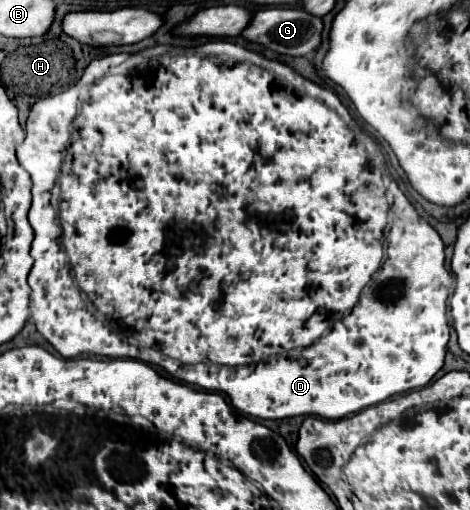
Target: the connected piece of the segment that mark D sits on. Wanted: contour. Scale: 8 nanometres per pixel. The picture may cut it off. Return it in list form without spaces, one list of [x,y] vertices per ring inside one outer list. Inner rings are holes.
[[[226,40],[208,41],[203,45],[186,49],[176,46],[156,46],[156,48],[142,50],[138,54],[119,53],[114,56],[106,56],[106,58],[94,60],[92,64],[89,64],[81,80],[84,80],[84,84],[88,84],[89,88],[86,87],[87,85],[82,85],[79,80],[65,91],[48,95],[48,98],[42,98],[32,106],[30,116],[26,120],[26,138],[16,150],[20,166],[32,176],[32,182],[34,182],[30,224],[36,232],[36,238],[34,238],[32,250],[30,250],[30,254],[34,258],[34,266],[28,276],[28,284],[32,288],[32,296],[30,296],[32,320],[34,320],[38,332],[64,358],[74,358],[74,356],[92,352],[92,354],[110,356],[110,358],[126,358],[128,356],[128,358],[142,360],[142,362],[150,364],[150,354],[146,354],[144,348],[160,350],[164,356],[170,356],[170,358],[162,358],[162,368],[172,378],[176,378],[184,384],[190,384],[190,386],[200,386],[204,390],[226,392],[230,396],[234,408],[238,408],[240,412],[244,412],[248,416],[264,418],[264,420],[266,418],[280,420],[280,418],[292,418],[292,416],[318,416],[318,418],[326,418],[326,420],[340,420],[340,418],[360,412],[368,406],[380,404],[380,402],[392,398],[394,394],[402,394],[402,392],[408,392],[414,388],[424,388],[436,376],[436,372],[442,368],[444,356],[446,356],[446,344],[448,344],[446,308],[448,297],[454,288],[454,277],[450,271],[446,270],[446,264],[444,264],[444,242],[438,236],[438,232],[426,220],[422,220],[418,216],[418,212],[414,210],[414,206],[410,204],[406,195],[402,194],[396,180],[388,171],[385,156],[378,145],[372,142],[370,136],[364,136],[360,132],[360,126],[332,90],[320,88],[318,84],[302,78],[300,74],[296,74],[290,66],[286,66],[282,62],[268,60],[258,52],[250,52],[242,46],[226,42]],[[118,64],[122,64],[120,72],[108,74],[108,70]],[[60,172],[62,172],[62,176],[60,176],[58,216],[56,216],[56,210],[52,206],[52,188],[54,188],[54,182]],[[376,270],[378,270],[378,284],[388,286],[388,288],[378,288],[378,290],[382,290],[378,294],[374,292],[374,288],[370,284],[366,286],[366,282],[370,282],[370,278]],[[392,280],[402,284],[400,298],[398,298],[398,294],[392,296]],[[80,290],[86,292],[86,296],[90,298],[90,302],[94,304],[98,314],[102,314],[104,322],[94,318],[86,310]],[[296,346],[298,348],[308,346],[308,348],[304,352],[300,352],[298,356],[289,358],[286,352]]]

